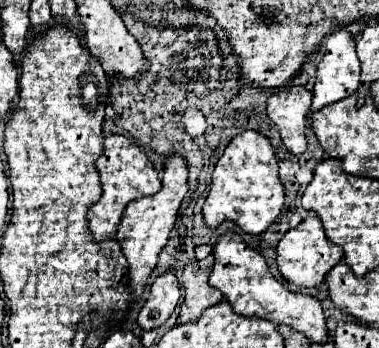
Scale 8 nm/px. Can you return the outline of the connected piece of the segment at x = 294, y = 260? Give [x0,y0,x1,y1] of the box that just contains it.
[276,213,344,287]

